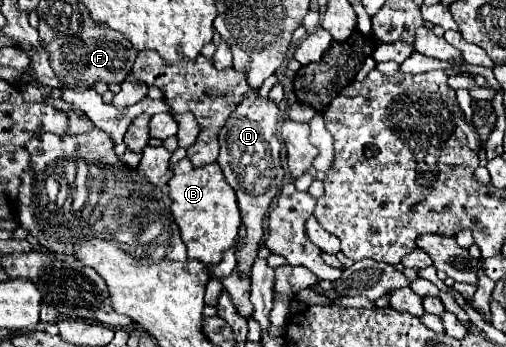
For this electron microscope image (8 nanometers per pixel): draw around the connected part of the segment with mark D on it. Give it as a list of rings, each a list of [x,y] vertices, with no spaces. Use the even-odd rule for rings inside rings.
[[[250,90],[244,94],[242,102],[236,106],[236,110],[230,114],[230,118],[224,122],[218,140],[220,140],[220,156],[218,164],[224,172],[226,182],[234,188],[238,196],[238,206],[242,214],[242,224],[246,226],[246,238],[242,238],[244,248],[236,250],[238,264],[242,270],[234,270],[228,278],[222,280],[228,294],[234,298],[234,304],[238,306],[238,314],[246,318],[246,314],[252,314],[252,304],[248,300],[250,296],[250,266],[256,260],[258,242],[264,234],[262,230],[262,218],[272,202],[272,198],[280,190],[280,182],[284,178],[284,170],[280,166],[280,140],[276,136],[276,124],[278,124],[278,106],[270,98],[262,98],[258,90]]]

